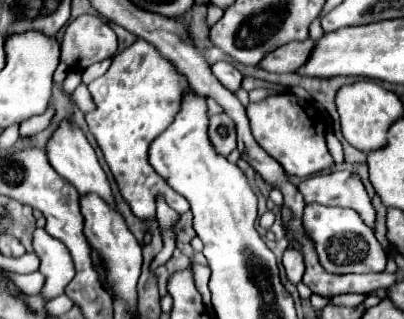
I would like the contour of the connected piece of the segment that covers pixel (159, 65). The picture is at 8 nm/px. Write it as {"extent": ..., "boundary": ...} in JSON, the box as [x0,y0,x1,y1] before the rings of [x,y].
{"extent":[86,40,190,220],"boundary":[[[136,40],[130,48],[118,52],[112,58],[108,72],[88,86],[96,102],[96,110],[86,114],[88,130],[102,148],[120,194],[142,220],[156,216],[154,198],[158,194],[166,198],[170,208],[180,210],[180,214],[190,210],[188,200],[174,192],[148,162],[150,142],[172,124],[180,110],[184,98],[182,94],[188,92],[186,88],[190,88],[186,76],[180,74],[174,64],[170,64],[170,60],[166,60],[166,56],[162,56],[158,48],[146,40]]]}

